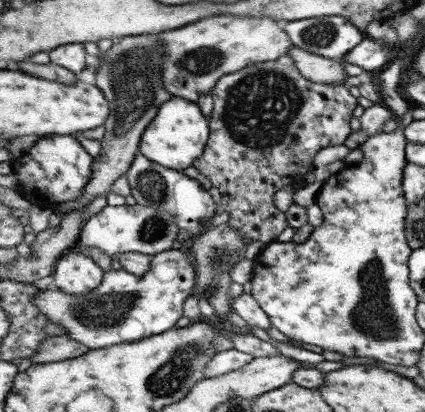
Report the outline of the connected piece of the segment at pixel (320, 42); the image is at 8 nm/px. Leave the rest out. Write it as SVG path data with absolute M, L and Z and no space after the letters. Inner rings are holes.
M337 16L289 21L284 31L293 46L332 60L341 59L365 37L345 17Z

